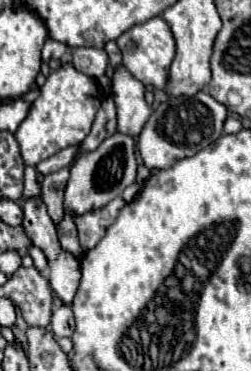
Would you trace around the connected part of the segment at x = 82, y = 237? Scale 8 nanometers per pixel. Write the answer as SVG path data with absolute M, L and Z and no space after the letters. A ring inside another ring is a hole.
M121 197L113 199L113 215L111 215L111 205L99 209L97 213L83 213L83 215L73 215L73 221L77 225L77 233L79 233L79 241L83 251L93 249L99 239L105 235L107 227L115 221L119 209L125 205L125 201Z

